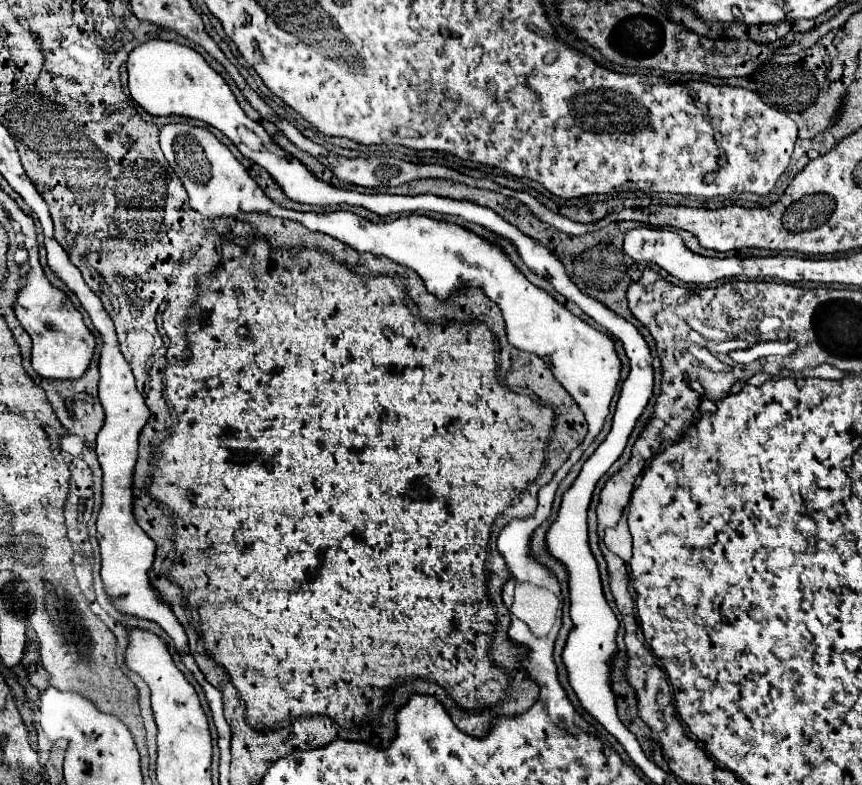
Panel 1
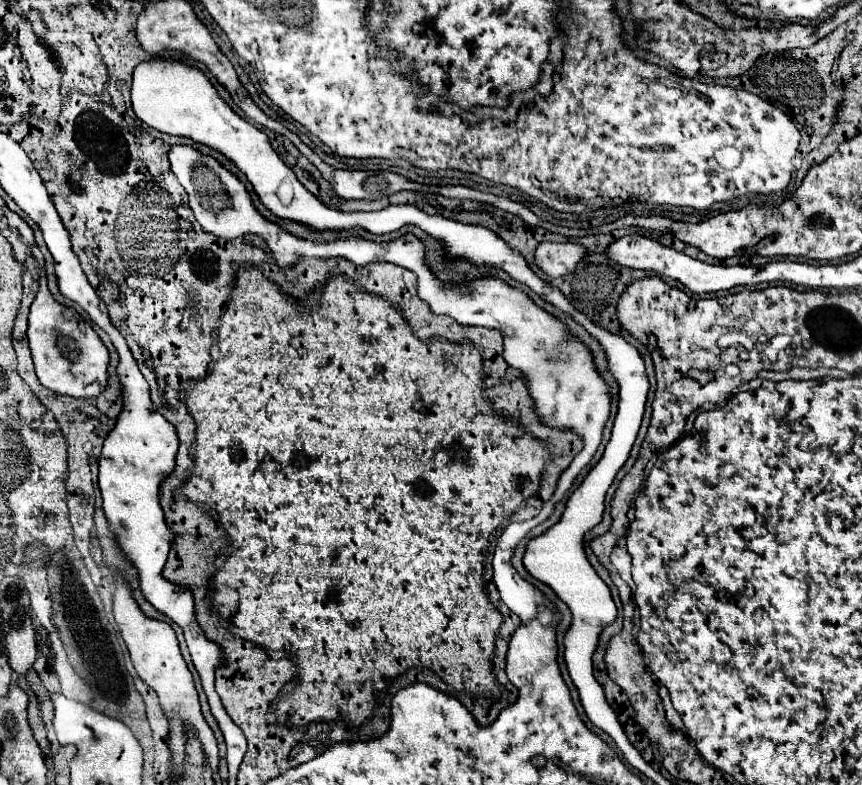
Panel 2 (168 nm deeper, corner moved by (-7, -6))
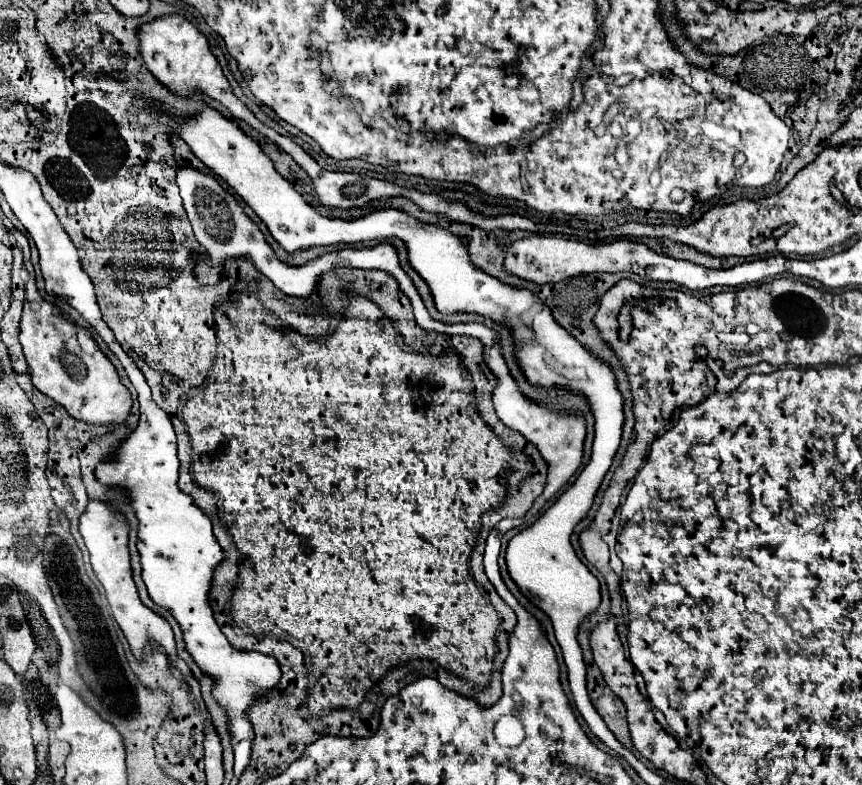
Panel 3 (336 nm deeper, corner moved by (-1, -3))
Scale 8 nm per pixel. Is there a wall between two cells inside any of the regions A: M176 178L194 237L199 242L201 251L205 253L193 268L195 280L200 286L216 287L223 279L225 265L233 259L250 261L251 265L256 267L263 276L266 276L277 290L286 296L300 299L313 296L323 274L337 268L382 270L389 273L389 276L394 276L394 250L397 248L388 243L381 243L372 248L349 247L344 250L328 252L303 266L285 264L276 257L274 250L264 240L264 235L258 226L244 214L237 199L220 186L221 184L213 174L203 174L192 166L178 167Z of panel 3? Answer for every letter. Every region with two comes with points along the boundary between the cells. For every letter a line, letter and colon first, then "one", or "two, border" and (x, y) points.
A: one

